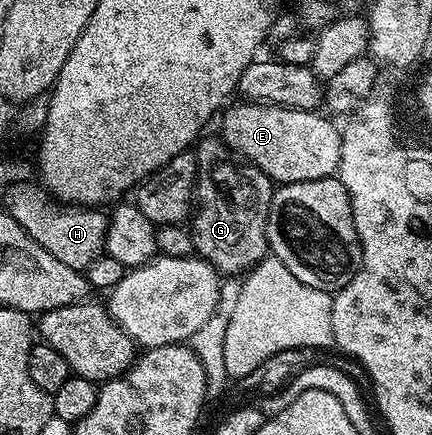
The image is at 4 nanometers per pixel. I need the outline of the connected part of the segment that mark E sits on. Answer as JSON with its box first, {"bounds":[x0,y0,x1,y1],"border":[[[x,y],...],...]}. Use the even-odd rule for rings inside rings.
{"bounds":[221,103,343,185],"border":[[[266,103],[239,104],[243,105],[232,104],[222,114],[221,139],[232,154],[256,165],[272,182],[288,185],[312,181],[330,177],[338,170],[343,135],[330,116],[310,109],[286,109]]]}

